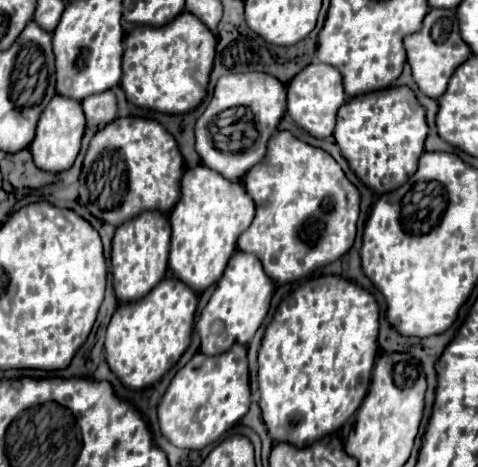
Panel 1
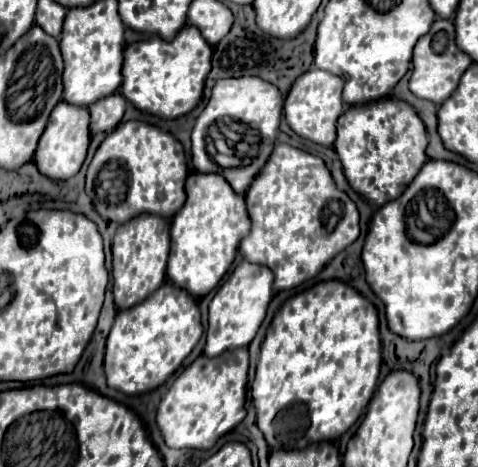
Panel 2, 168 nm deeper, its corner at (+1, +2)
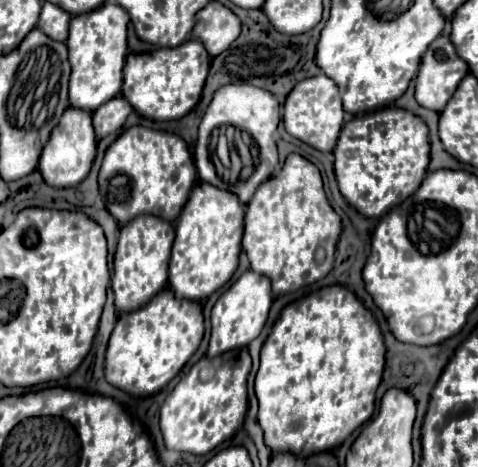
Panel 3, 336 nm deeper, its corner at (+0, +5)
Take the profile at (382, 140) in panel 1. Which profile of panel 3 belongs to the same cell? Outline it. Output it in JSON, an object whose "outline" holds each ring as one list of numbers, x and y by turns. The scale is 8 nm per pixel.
{"outline":[[384,107,384,109,370,111,370,113,362,113,362,115,356,115,354,119,350,119,342,127,338,143,334,147,334,157,336,157,334,171,336,171,340,193,362,215,376,219,376,217,382,217,384,213,388,213,388,209,392,209,392,205,398,205,400,201,410,197,418,189,420,181,424,179,428,161,430,161,428,127,418,115,414,115,406,109,400,109,400,107]]}

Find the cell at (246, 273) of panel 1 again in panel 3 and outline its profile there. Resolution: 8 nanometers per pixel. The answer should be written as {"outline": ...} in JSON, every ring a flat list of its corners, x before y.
{"outline":[[248,269,244,271,224,295,218,297,214,309,212,309,212,331,210,331,210,345,208,345,208,357,216,357,228,349,246,347,252,339,256,339,266,323,268,311,272,305,272,289,268,277]]}

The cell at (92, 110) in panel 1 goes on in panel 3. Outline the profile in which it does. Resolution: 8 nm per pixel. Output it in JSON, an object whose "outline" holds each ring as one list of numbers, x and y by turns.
{"outline":[[118,95,118,97,110,99,108,103,104,103,102,107,98,107,98,109,92,113,96,137,102,139,102,137,106,137,106,135,110,135,110,133,120,131,130,111,132,111,132,105,130,105,122,95]]}

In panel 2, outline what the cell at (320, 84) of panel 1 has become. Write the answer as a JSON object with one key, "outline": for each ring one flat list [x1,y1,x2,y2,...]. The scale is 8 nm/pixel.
{"outline":[[311,68,303,76,299,76,285,98,285,120,291,126,291,130,295,134,299,134,301,138,307,138,315,144,333,146,335,124,343,112,341,92,343,92,343,80,339,80,339,76,335,76,331,72]]}

